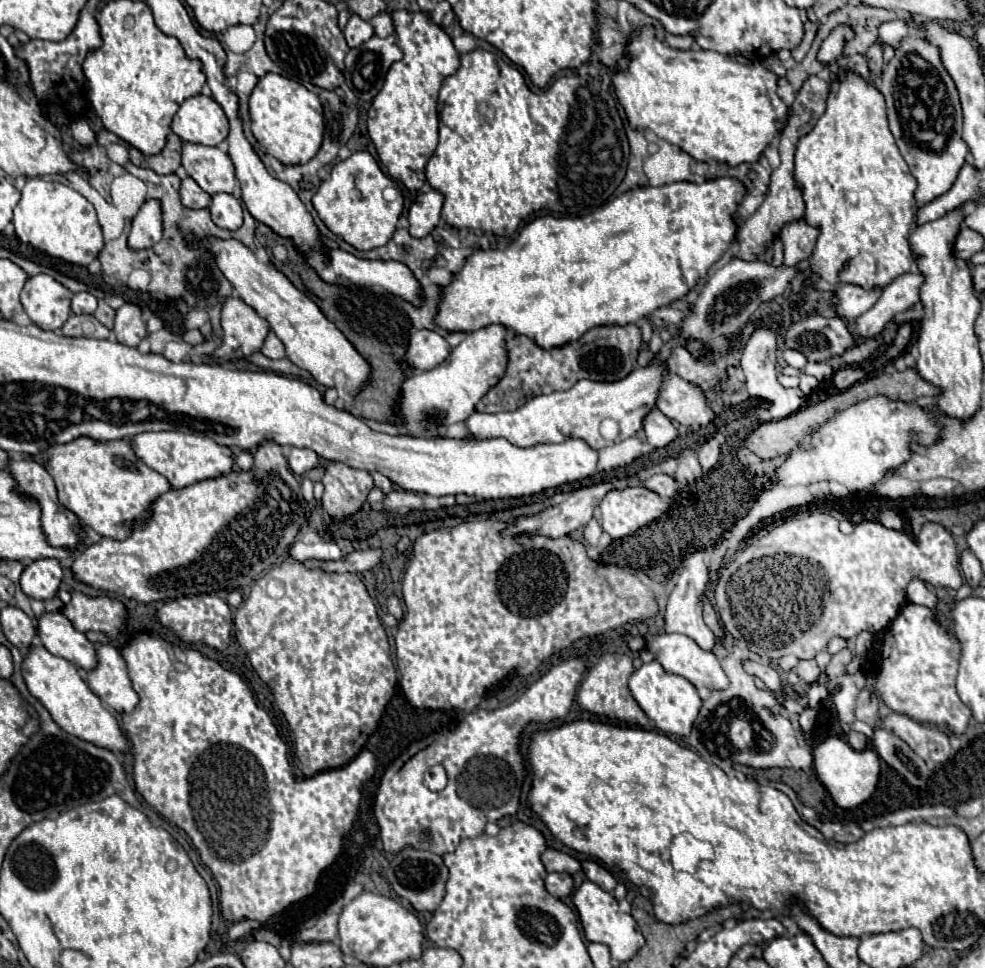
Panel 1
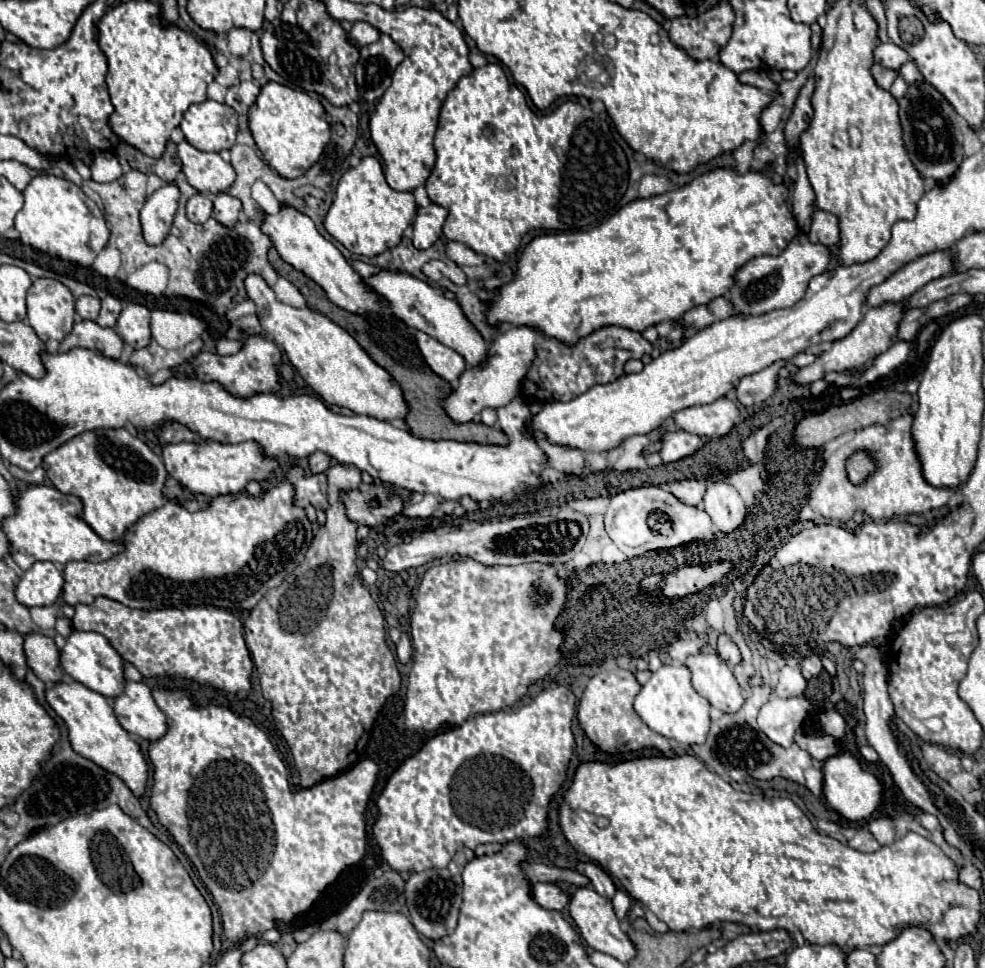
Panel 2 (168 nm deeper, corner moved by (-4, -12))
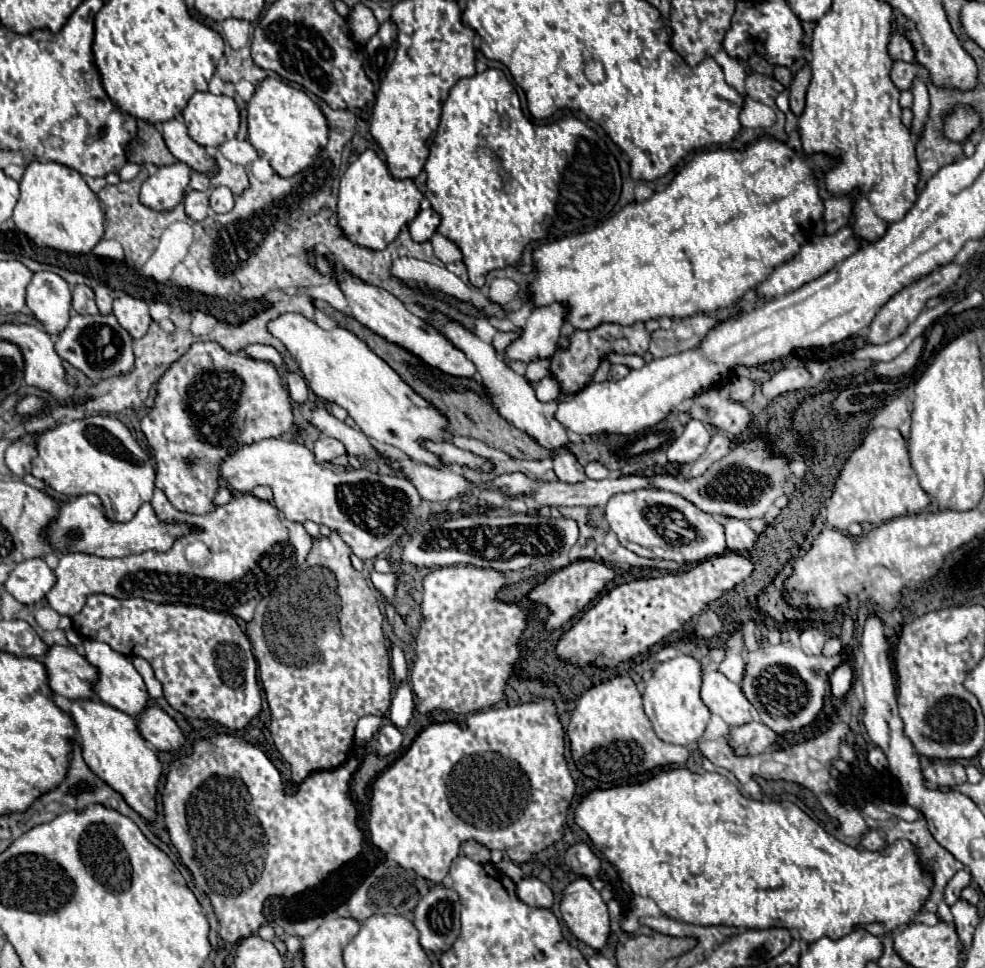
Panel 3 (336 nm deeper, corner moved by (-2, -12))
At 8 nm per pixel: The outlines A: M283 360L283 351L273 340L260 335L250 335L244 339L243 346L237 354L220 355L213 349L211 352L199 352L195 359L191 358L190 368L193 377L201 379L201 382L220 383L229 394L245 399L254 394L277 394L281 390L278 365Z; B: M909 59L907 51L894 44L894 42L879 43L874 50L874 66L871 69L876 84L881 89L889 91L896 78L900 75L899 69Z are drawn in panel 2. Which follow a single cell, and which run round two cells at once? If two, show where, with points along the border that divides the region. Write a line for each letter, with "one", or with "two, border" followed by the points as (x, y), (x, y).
A: one
B: two, border (874, 63), (886, 67), (898, 69)

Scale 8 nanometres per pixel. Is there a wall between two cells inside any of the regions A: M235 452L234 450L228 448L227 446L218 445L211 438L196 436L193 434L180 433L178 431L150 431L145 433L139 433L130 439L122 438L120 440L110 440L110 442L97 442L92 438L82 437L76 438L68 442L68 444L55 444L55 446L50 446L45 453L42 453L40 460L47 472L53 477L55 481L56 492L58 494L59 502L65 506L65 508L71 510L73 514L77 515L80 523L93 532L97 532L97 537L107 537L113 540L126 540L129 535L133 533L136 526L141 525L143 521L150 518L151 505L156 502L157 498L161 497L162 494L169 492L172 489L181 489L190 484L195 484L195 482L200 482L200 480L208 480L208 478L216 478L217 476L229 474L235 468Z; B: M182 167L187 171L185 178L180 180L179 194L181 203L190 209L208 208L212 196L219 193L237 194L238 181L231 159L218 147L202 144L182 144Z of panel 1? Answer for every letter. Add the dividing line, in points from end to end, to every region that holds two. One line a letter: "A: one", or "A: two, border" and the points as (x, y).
A: two, border (130, 439), (129, 443), (132, 451), (144, 463), (158, 471), (172, 488)
B: two, border (188, 174), (199, 185), (211, 197)

